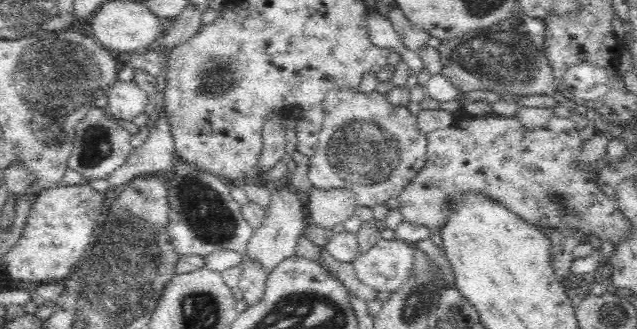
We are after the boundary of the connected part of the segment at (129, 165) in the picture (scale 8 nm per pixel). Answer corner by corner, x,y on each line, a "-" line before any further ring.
162,114
157,127
147,136
143,145
136,147
127,162
104,180
110,184
110,188
114,188
137,177
168,174
174,168
175,158
175,142
170,125
166,124

